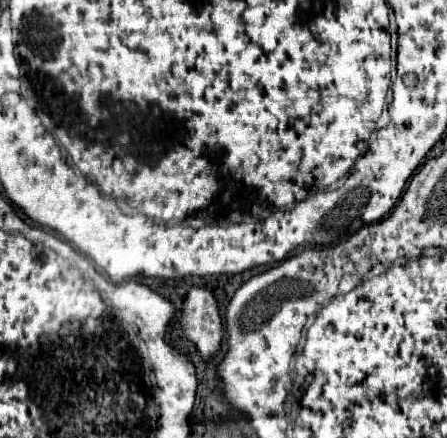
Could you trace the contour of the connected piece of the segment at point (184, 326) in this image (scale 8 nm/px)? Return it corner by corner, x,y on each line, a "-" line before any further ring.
199,287
189,289
189,295
183,303
181,325
175,331
175,337
179,335
185,335
189,341
193,341
205,359
217,353
223,339
223,323
211,291

